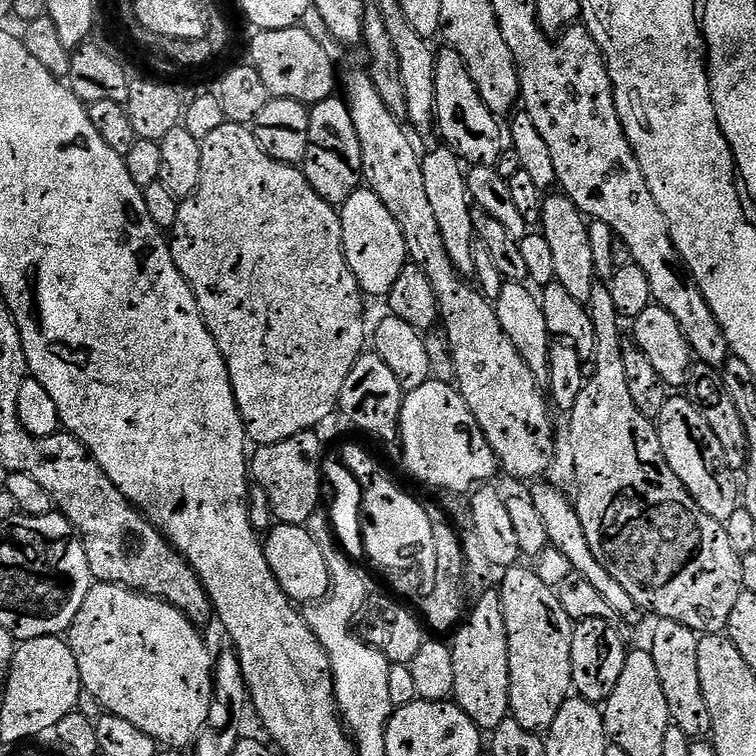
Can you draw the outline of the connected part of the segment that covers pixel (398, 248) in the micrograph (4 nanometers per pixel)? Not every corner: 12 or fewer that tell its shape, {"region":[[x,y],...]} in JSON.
{"region":[[367,186],[339,213],[361,293],[387,297],[408,260],[390,210]]}

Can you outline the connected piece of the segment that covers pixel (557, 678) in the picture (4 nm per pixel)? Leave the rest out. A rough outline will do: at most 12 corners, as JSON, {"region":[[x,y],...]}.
{"region":[[513,566],[498,587],[508,711],[547,733],[572,687],[574,621]]}

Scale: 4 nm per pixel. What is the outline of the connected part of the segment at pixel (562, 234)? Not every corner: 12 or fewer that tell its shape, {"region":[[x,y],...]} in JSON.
{"region":[[543,197],[555,283],[587,305],[598,280],[584,213]]}

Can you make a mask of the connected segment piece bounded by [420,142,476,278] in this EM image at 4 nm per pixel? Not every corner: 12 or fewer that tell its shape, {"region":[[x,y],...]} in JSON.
{"region":[[443,142],[423,153],[426,198],[450,262],[475,277],[466,168]]}

